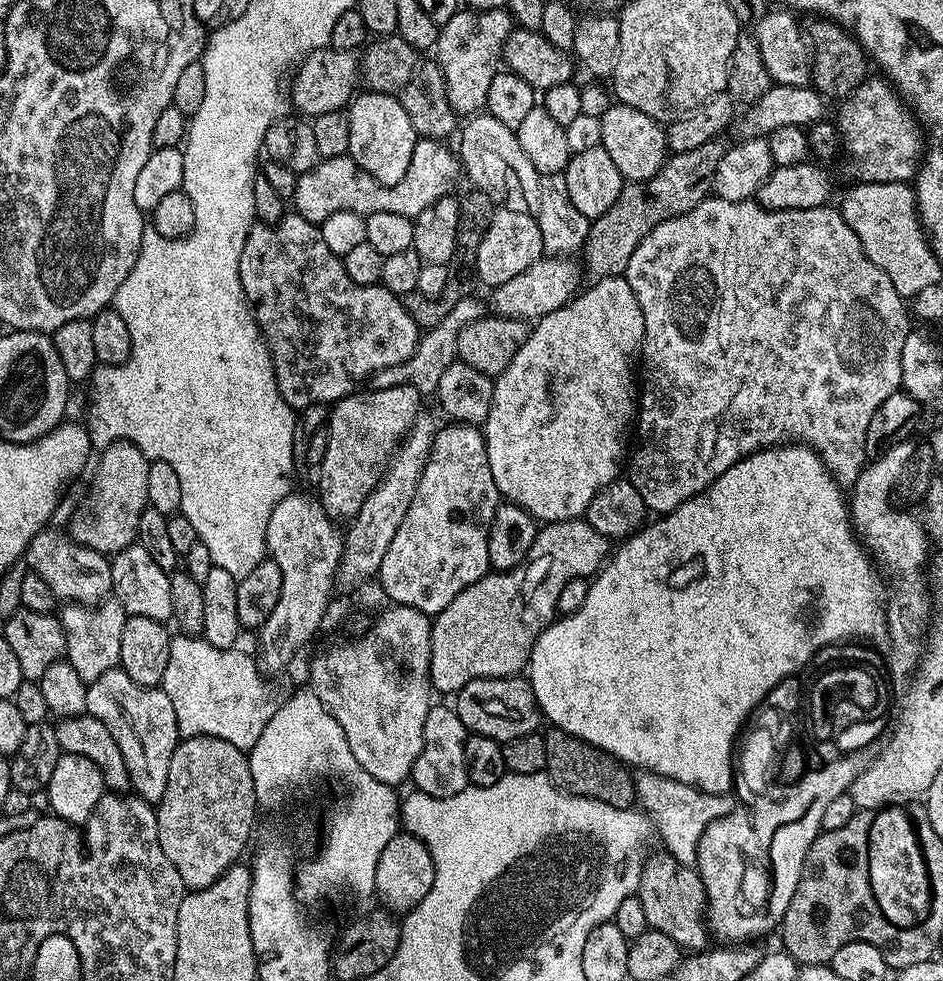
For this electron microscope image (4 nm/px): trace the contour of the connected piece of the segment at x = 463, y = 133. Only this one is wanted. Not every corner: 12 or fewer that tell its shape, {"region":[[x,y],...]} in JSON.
{"region":[[498,118],[463,121],[458,159],[493,205],[535,216],[541,175]]}

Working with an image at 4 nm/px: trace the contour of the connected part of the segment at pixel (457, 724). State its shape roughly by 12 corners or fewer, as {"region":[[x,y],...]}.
{"region":[[433,703],[412,767],[415,791],[469,787],[469,735],[455,707]]}

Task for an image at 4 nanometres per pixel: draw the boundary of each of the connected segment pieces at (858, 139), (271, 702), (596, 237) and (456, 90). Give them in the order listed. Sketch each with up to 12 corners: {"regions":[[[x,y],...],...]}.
{"regions":[[[887,79],[839,108],[861,184],[915,181],[926,136]],[[172,637],[181,737],[249,752],[295,691],[242,648]],[[729,145],[673,152],[588,225],[582,268],[623,276],[642,238],[709,199]],[[504,8],[440,25],[435,63],[457,117],[479,113],[513,30]]]}

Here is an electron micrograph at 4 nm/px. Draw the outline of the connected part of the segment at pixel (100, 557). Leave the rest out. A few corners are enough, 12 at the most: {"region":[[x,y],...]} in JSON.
{"region":[[49,526],[26,563],[57,601],[98,604],[112,591],[105,553]]}

